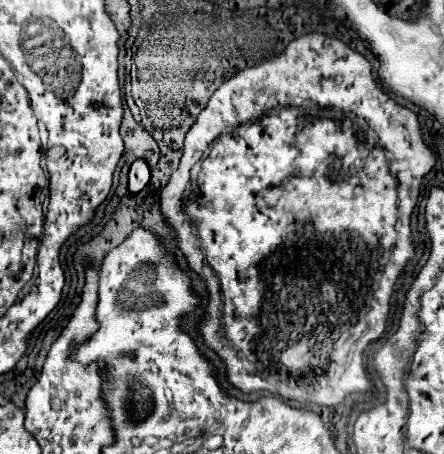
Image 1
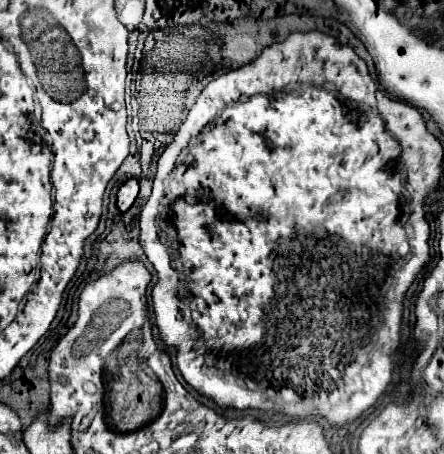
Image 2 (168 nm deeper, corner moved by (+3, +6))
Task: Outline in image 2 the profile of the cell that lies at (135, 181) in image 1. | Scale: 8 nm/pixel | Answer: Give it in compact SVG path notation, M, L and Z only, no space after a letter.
M128 178L120 190L118 190L118 208L120 212L126 212L138 196L138 178Z

